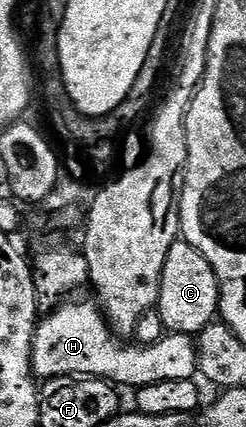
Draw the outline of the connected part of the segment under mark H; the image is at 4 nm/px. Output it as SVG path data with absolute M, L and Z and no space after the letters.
M68 300L62 306L54 307L48 313L51 315L47 319L44 317L35 327L35 336L31 340L31 368L36 379L86 376L102 378L119 388L124 388L123 386L138 388L149 384L161 384L165 380L192 380L200 373L198 348L192 335L171 332L161 341L148 346L142 344L119 346L120 339L111 329L102 309L94 301L91 301L92 303L75 301Z

